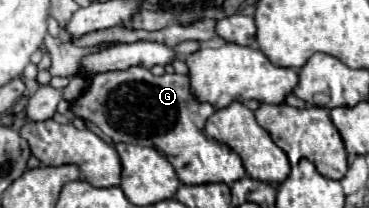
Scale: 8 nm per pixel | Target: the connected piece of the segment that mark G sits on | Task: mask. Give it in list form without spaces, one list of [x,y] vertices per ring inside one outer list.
[[[141,66],[95,74],[89,80],[87,90],[71,102],[71,112],[75,118],[83,118],[99,126],[113,138],[115,144],[129,142],[151,146],[165,154],[183,184],[233,184],[245,176],[241,158],[229,146],[205,136],[205,120],[215,112],[215,108],[193,96],[187,76],[153,76]]]

